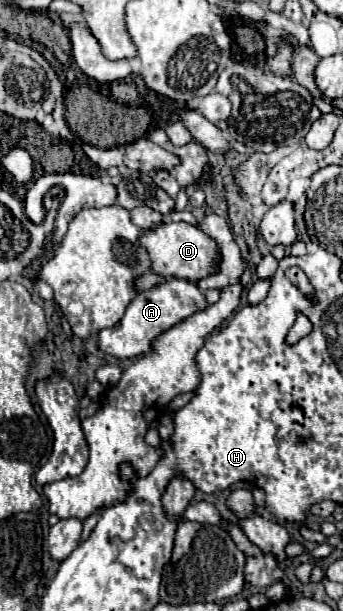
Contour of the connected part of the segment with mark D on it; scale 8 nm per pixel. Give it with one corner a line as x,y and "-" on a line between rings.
161,222
155,228
143,230
139,236
139,246
143,246
151,260
151,272
159,276
173,276
197,282
213,272
217,262
217,244
201,228
187,222

